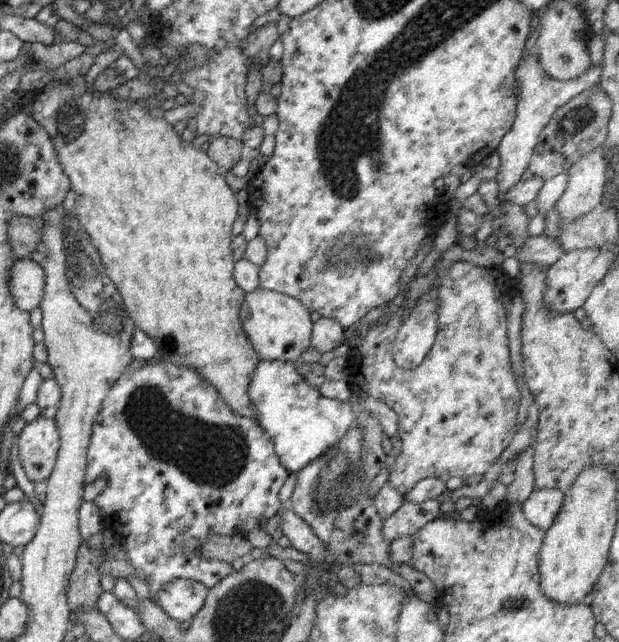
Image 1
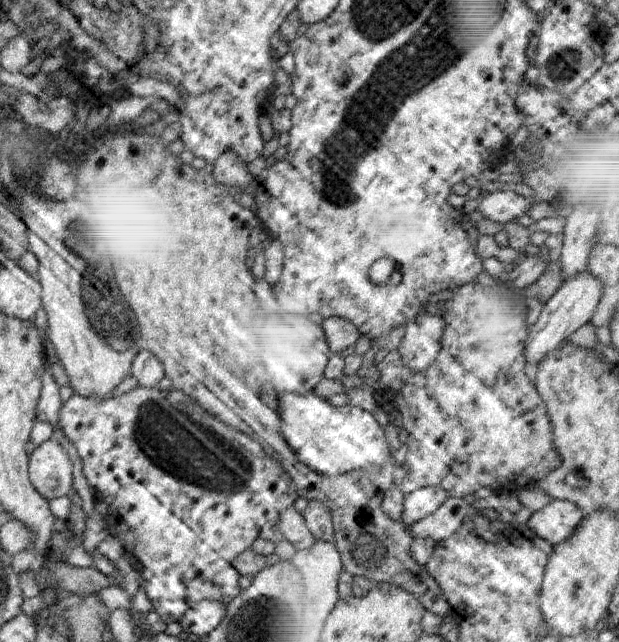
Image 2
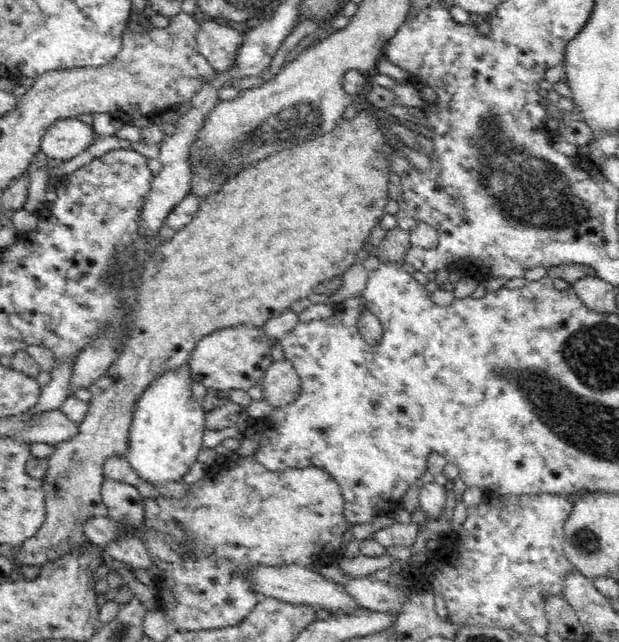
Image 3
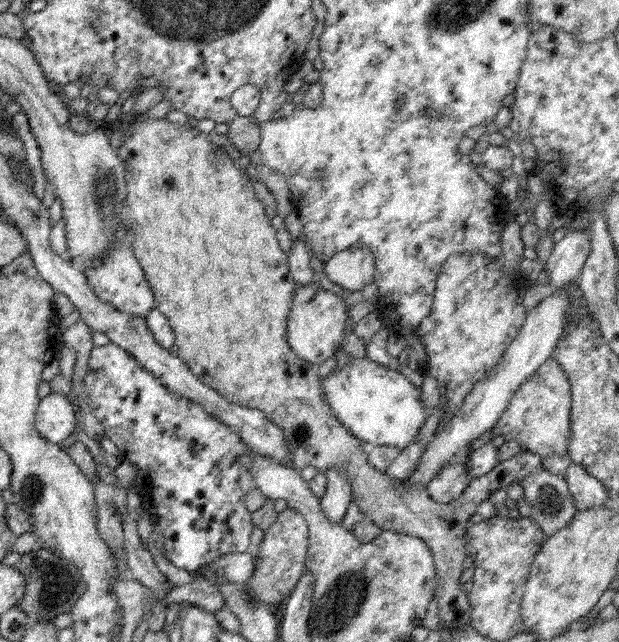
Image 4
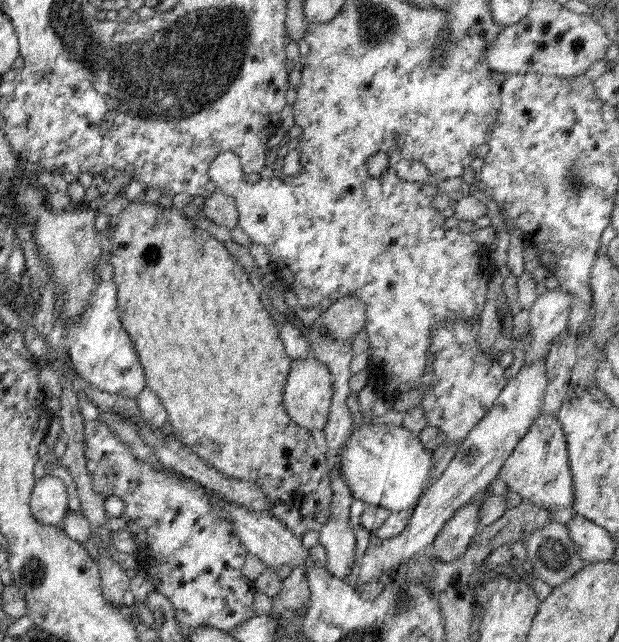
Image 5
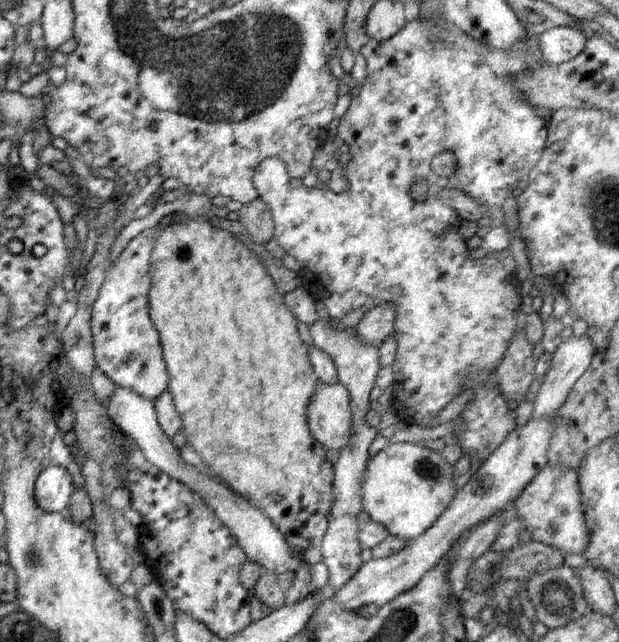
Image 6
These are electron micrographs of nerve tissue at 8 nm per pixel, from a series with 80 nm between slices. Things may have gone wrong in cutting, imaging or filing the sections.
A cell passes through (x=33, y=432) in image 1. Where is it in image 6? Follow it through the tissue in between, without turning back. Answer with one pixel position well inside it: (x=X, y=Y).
(x=54, y=489)

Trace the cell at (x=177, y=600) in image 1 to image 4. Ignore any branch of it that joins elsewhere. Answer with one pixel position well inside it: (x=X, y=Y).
(x=235, y=568)

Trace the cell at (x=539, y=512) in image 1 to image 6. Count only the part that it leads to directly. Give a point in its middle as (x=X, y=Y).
(x=598, y=592)

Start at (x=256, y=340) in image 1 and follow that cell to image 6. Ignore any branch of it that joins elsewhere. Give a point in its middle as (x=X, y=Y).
(x=328, y=417)

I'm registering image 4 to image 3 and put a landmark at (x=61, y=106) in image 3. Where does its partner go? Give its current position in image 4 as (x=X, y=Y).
(x=22, y=412)

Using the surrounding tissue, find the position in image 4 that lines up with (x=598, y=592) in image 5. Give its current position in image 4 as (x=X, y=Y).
(x=596, y=545)

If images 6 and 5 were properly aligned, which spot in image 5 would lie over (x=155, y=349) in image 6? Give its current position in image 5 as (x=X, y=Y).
(x=133, y=353)

